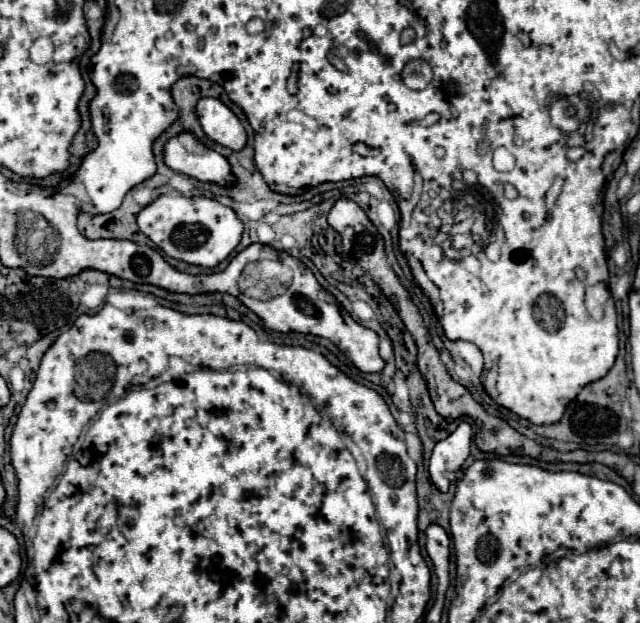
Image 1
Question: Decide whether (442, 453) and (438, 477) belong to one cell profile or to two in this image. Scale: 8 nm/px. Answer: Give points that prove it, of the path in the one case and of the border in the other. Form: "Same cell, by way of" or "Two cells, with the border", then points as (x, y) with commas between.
Same cell, by way of (438, 465)

